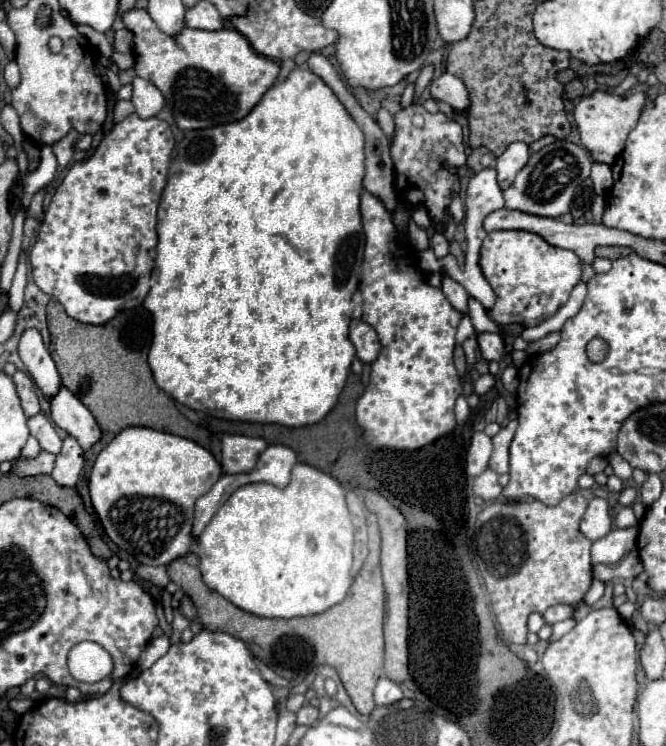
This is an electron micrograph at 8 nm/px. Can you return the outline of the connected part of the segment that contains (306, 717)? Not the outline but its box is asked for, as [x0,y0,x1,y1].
[297,704,319,726]

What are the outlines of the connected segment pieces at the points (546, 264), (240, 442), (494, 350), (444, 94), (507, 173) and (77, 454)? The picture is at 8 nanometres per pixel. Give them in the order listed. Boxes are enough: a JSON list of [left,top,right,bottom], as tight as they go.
[[479,230,581,326],[221,434,267,474],[479,334,503,362],[431,72,471,112],[497,142,531,190],[51,436,85,486]]

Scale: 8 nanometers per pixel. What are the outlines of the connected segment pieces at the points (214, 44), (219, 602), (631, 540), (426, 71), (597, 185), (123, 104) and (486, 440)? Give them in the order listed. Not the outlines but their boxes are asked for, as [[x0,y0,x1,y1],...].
[[123,8,279,130],[167,514,383,716],[591,526,637,564],[415,64,433,98],[591,162,613,194],[113,100,135,122],[465,432,493,478]]

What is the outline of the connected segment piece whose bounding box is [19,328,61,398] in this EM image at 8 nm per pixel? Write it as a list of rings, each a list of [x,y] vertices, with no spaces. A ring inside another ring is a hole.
[[[25,330],[19,340],[19,356],[27,368],[27,372],[33,376],[35,384],[41,388],[41,392],[51,398],[59,390],[59,372],[55,368],[55,362],[49,354],[49,350],[43,344],[39,330]]]

